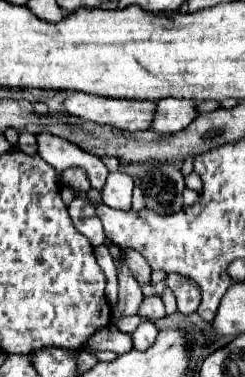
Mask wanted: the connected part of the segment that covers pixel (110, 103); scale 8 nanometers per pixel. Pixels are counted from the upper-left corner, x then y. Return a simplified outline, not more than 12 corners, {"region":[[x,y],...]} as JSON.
{"region":[[71,92],[67,114],[127,132],[149,130],[157,102]]}

